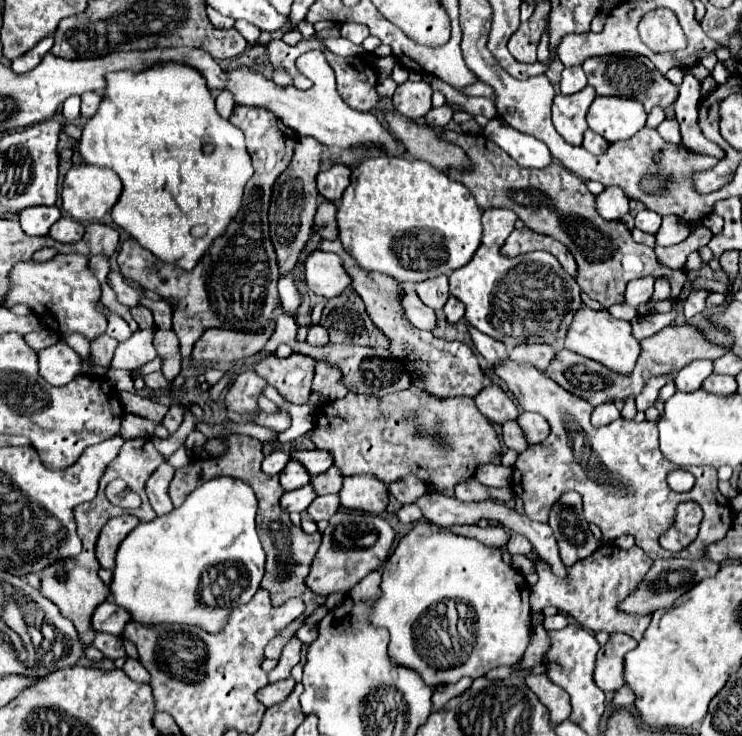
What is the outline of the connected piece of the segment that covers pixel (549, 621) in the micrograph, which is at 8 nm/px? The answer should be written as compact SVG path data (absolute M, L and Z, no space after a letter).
M557 613L554 616L545 617L543 625L546 630L559 630L568 625L568 619L566 616Z

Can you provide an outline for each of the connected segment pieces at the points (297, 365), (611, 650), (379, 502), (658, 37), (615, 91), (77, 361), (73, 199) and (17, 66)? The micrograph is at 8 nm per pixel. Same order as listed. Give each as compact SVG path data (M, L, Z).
M293 353L287 359L277 355L265 357L253 367L271 387L275 387L289 403L307 403L315 375L315 359L309 355Z
M611 633L609 641L597 653L597 665L593 679L603 691L617 691L625 685L623 681L623 657L627 651L635 649L637 641L625 637L625 633Z
M373 475L343 477L341 507L361 509L367 513L383 513L387 507L387 487Z
M653 9L639 21L639 35L653 51L681 51L687 45L681 25L673 11Z
M615 53L605 57L591 57L583 63L583 71L589 79L589 85L595 87L597 95L611 95L611 97L623 97L623 99L637 99L643 103L645 111L651 113L653 107L667 109L675 103L679 95L679 87L669 83L663 73L657 71L657 67L649 61L645 55L637 53Z
M63 341L41 349L37 355L39 375L51 385L65 385L81 371L81 357Z
M83 163L81 167L71 167L69 173L65 175L63 191L61 191L61 201L63 201L61 207L65 213L69 213L77 221L99 221L105 213L111 211L119 195L121 195L121 181L117 173L105 167Z
M45 37L43 41L39 41L31 51L27 51L25 55L17 57L17 59L11 63L13 73L27 73L29 69L33 69L33 67L41 61L41 57L43 57L45 53L49 53L51 47L53 47L53 37Z

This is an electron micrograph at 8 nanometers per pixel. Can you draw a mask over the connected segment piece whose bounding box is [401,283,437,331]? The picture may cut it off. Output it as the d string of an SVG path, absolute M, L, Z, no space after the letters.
M403 283L403 299L401 299L401 305L403 305L405 317L415 327L427 329L427 331L433 331L435 329L435 325L437 325L435 311L423 305L423 301L415 293L415 285L413 283Z

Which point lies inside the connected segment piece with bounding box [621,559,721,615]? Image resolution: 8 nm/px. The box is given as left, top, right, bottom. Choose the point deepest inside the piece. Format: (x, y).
(668, 578)

